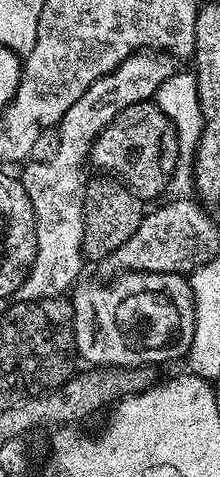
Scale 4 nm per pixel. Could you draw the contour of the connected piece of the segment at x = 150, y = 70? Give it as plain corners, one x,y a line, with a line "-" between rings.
143,49
140,53
133,53
119,67
115,67
107,75
103,75
91,85
68,108
67,115
63,117
57,126
59,132
59,145
53,156
49,159
28,162
19,175
19,180
27,195
32,199
32,210
35,211
36,227
36,259
32,264
29,277
21,284
19,297
30,303
36,303
41,299
60,298
61,293
66,293
78,282
77,278
85,264
85,256
82,251
83,241
83,203
85,202
88,176
85,177
85,165
88,162
90,147
93,146
95,138
127,107
131,107
140,101
148,101
156,94
157,88
167,79
171,79
179,71
178,58
172,53
162,53
152,49

